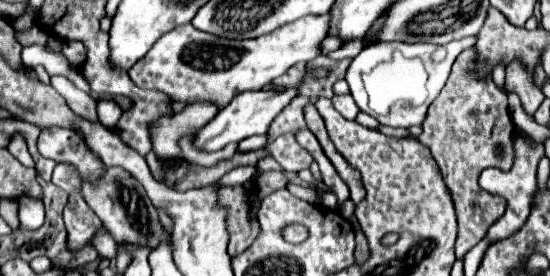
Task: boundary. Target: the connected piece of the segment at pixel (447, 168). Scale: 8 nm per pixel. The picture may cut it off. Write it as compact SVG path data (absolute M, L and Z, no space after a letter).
M472 48L464 50L454 62L446 86L432 102L428 116L422 124L424 132L418 138L424 146L430 148L456 204L458 212L456 258L464 258L464 254L486 236L490 224L496 222L506 210L504 198L492 196L490 192L478 186L480 172L488 166L496 166L508 172L512 166L514 122L508 112L508 98L504 92L496 88L490 76L486 80L476 80L472 76L474 66L476 66L474 50Z

